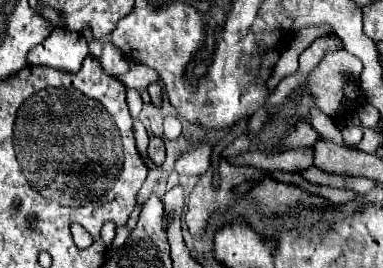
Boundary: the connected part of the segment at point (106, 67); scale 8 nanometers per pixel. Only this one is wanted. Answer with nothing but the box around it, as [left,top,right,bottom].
[99,43,129,77]

